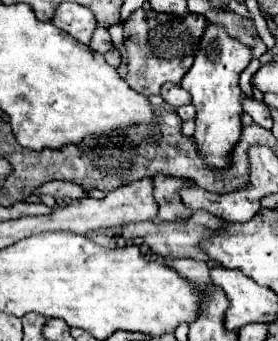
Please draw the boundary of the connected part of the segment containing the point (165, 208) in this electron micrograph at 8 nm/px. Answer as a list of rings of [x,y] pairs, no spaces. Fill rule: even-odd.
[[[158,172],[152,176],[152,182],[154,182],[154,196],[158,202],[158,214],[154,216],[156,224],[184,220],[184,216],[192,212],[180,200],[180,188],[182,184],[192,184],[190,180],[182,180],[182,178],[174,178],[174,176]]]

